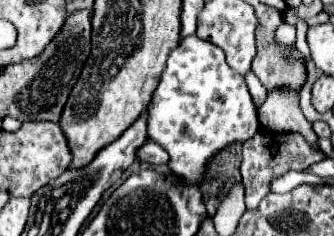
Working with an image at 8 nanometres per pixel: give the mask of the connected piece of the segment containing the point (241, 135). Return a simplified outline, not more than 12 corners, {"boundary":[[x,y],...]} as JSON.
{"boundary":[[186,36],[146,110],[168,168],[208,162],[258,132],[242,74]]}

